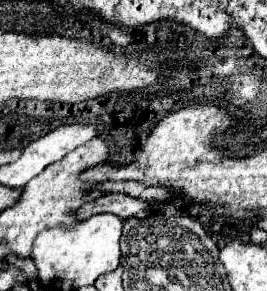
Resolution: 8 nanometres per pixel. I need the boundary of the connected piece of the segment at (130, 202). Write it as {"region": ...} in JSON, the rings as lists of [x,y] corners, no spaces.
{"region":[[[107,193],[103,197],[99,197],[97,201],[91,201],[91,203],[85,203],[79,211],[77,211],[77,217],[79,219],[87,219],[91,215],[97,215],[97,213],[113,213],[121,219],[127,219],[131,215],[139,215],[141,211],[147,211],[149,209],[149,203],[147,201],[137,201],[135,197],[125,197],[123,193]]]}

